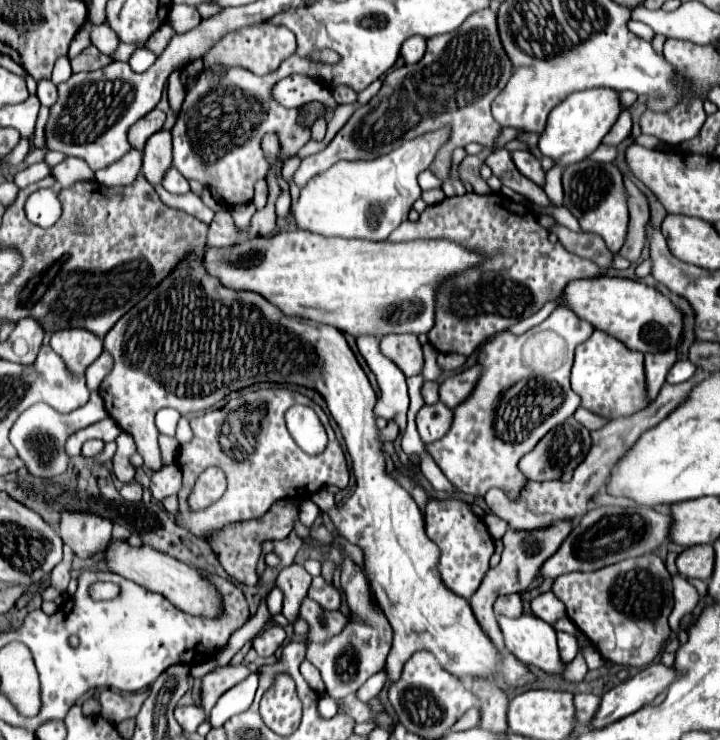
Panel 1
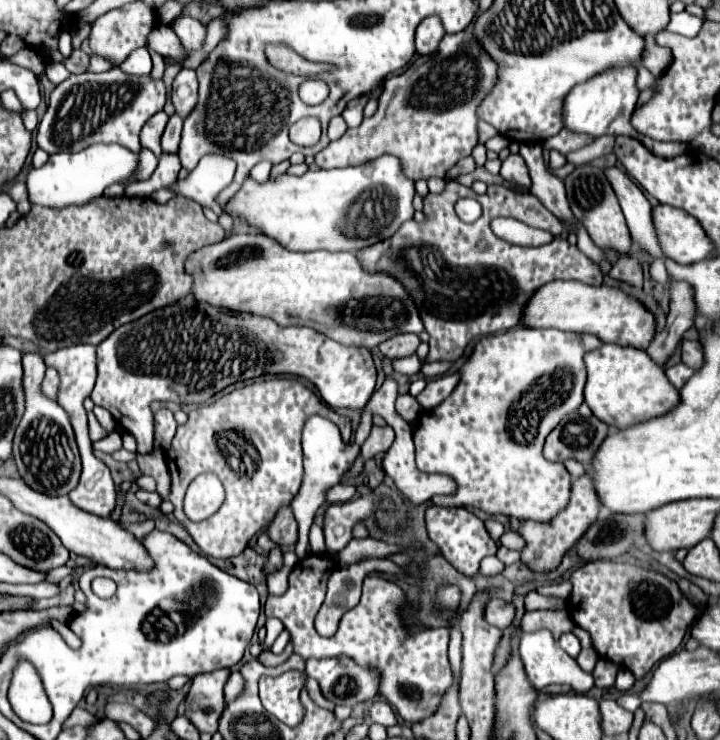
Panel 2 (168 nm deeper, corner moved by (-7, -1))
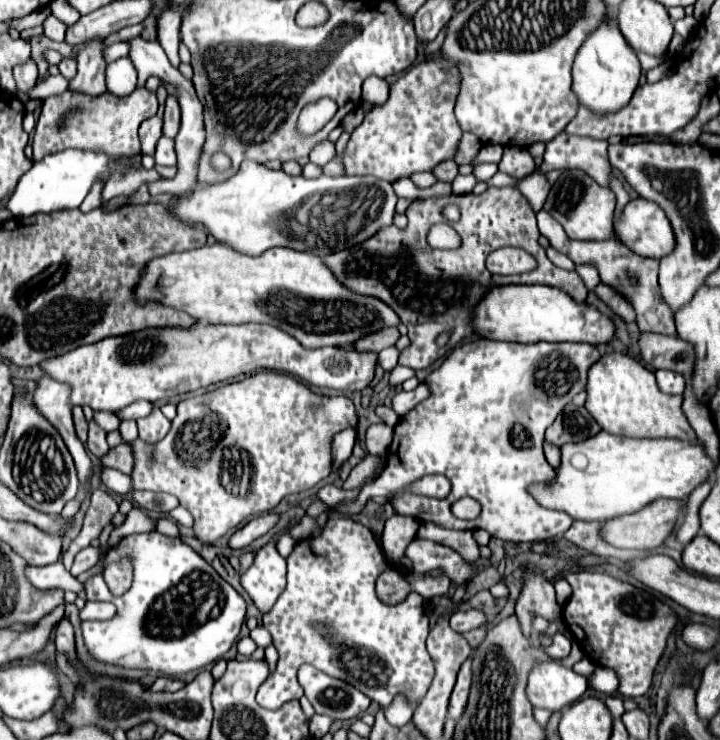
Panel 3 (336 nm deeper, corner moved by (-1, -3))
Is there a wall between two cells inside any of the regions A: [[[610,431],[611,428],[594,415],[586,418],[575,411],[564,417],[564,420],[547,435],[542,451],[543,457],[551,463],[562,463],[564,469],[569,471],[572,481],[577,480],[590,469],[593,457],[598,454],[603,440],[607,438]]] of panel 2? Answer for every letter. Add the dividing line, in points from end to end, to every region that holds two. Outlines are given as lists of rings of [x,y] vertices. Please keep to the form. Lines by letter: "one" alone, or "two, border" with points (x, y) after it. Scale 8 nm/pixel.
A: two, border (562, 463), (565, 460), (574, 458), (586, 470)

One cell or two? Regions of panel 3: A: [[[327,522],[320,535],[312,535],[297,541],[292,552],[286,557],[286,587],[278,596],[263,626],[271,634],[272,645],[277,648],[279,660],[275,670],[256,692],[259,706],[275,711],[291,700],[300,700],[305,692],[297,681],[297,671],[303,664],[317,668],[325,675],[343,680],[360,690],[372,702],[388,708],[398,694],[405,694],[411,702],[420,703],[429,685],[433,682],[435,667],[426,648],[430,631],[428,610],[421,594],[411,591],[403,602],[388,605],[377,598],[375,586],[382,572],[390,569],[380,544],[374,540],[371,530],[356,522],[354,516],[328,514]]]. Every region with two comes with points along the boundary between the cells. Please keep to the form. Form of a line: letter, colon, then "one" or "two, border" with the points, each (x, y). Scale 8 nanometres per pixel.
A: one

